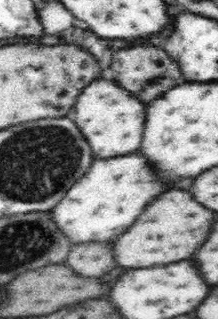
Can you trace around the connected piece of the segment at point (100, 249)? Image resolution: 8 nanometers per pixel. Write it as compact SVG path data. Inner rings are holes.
M87 243L71 247L67 267L83 277L101 277L117 265L111 261L111 247L107 243Z

